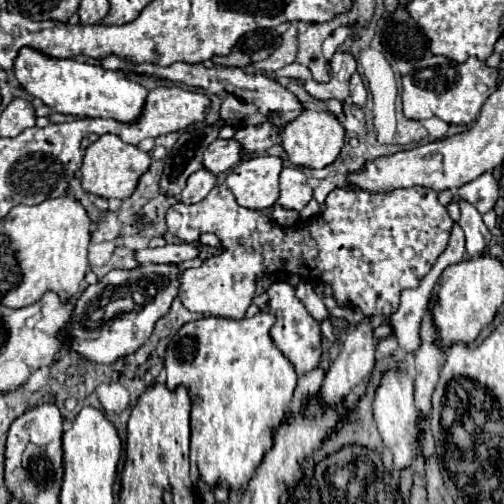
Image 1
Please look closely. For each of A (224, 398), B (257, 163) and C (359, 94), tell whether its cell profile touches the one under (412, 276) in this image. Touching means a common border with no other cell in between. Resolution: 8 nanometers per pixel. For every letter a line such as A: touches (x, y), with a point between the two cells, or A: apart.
A: touches (222, 317)
B: touches (239, 203)
C: apart

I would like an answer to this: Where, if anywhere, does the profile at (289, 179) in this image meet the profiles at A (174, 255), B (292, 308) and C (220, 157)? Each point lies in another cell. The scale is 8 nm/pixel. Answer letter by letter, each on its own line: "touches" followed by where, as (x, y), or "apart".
A: apart
B: apart
C: apart

